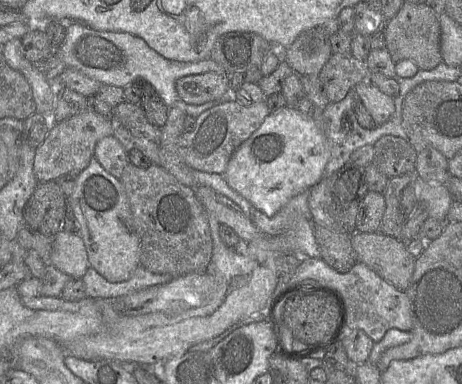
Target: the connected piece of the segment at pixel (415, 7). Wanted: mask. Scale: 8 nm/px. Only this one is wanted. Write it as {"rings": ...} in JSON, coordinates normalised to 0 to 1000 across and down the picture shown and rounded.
{"rings":[[[879,3],[864,31],[835,60],[829,91],[835,130],[857,164],[883,154],[911,182],[933,182],[957,164],[952,133],[952,63],[948,39],[920,8]]]}

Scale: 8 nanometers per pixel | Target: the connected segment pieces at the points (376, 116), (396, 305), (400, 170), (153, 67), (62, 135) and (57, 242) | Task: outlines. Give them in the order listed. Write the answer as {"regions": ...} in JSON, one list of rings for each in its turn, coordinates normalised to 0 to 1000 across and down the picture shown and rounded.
{"regions":[[[[784,211],[771,219],[766,237],[818,326],[835,320],[853,297],[853,255],[829,242],[801,211]]],[[[654,669],[634,714],[606,714],[593,766],[619,740],[654,727],[729,758],[747,784],[751,852],[788,862],[812,893],[825,885],[842,857],[892,859],[890,794],[879,758],[853,747],[786,682],[773,680],[755,706],[734,708],[693,669]]],[[[829,352],[812,375],[807,424],[840,464],[859,461],[898,443],[903,396],[877,362]]],[[[160,60],[143,70],[139,107],[123,128],[123,138],[117,143],[126,146],[136,159],[143,180],[162,180],[177,193],[216,214],[219,219],[247,221],[266,229],[294,208],[318,214],[331,224],[342,247],[366,281],[390,258],[379,229],[383,206],[396,198],[437,193],[444,188],[491,193],[487,180],[470,161],[459,156],[457,148],[429,161],[374,159],[342,141],[338,133],[325,125],[305,96],[294,91],[281,89],[277,83],[206,78],[197,70],[190,70],[188,65],[171,65]]],[[[186,284],[132,318],[110,328],[95,370],[78,385],[71,443],[82,469],[121,469],[147,451],[171,453],[203,409],[203,388],[214,365],[245,352],[247,336],[240,310]]],[[[141,599],[128,602],[113,620],[108,682],[154,724],[175,727],[195,695],[175,615]]]]}

